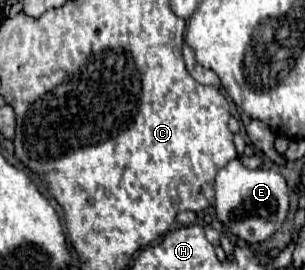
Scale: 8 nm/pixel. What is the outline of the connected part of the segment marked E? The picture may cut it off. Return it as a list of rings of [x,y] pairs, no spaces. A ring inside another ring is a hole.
[[[239,158],[231,160],[223,170],[219,170],[215,192],[217,218],[225,226],[231,226],[233,234],[249,244],[263,242],[273,236],[281,228],[289,210],[289,192],[285,178],[275,170],[249,170],[239,162]]]

